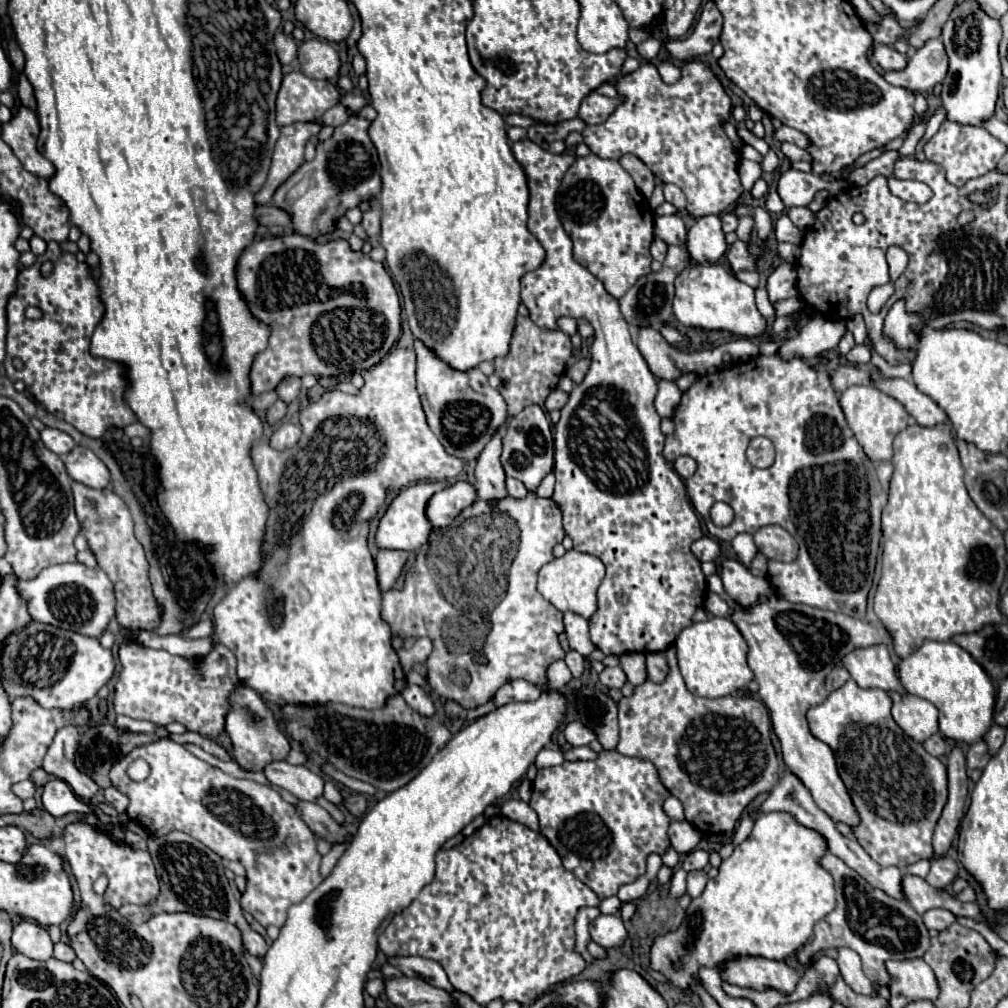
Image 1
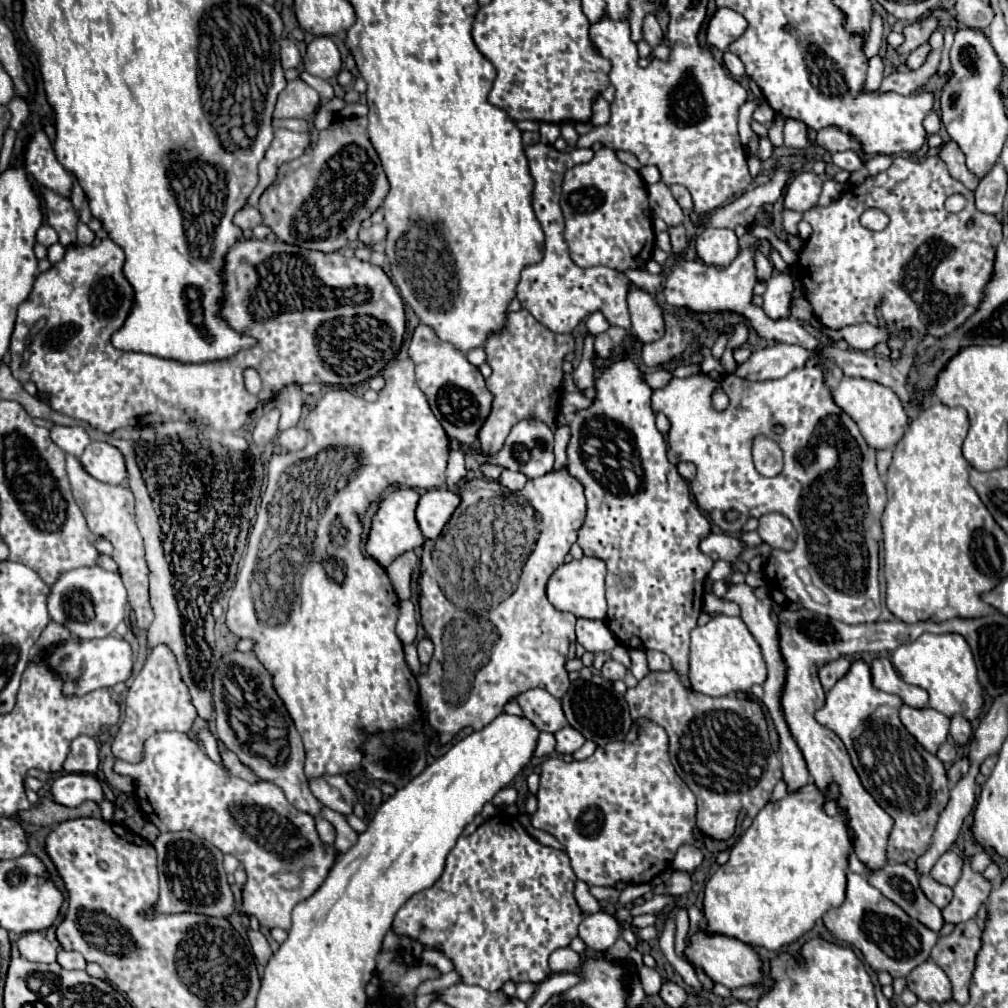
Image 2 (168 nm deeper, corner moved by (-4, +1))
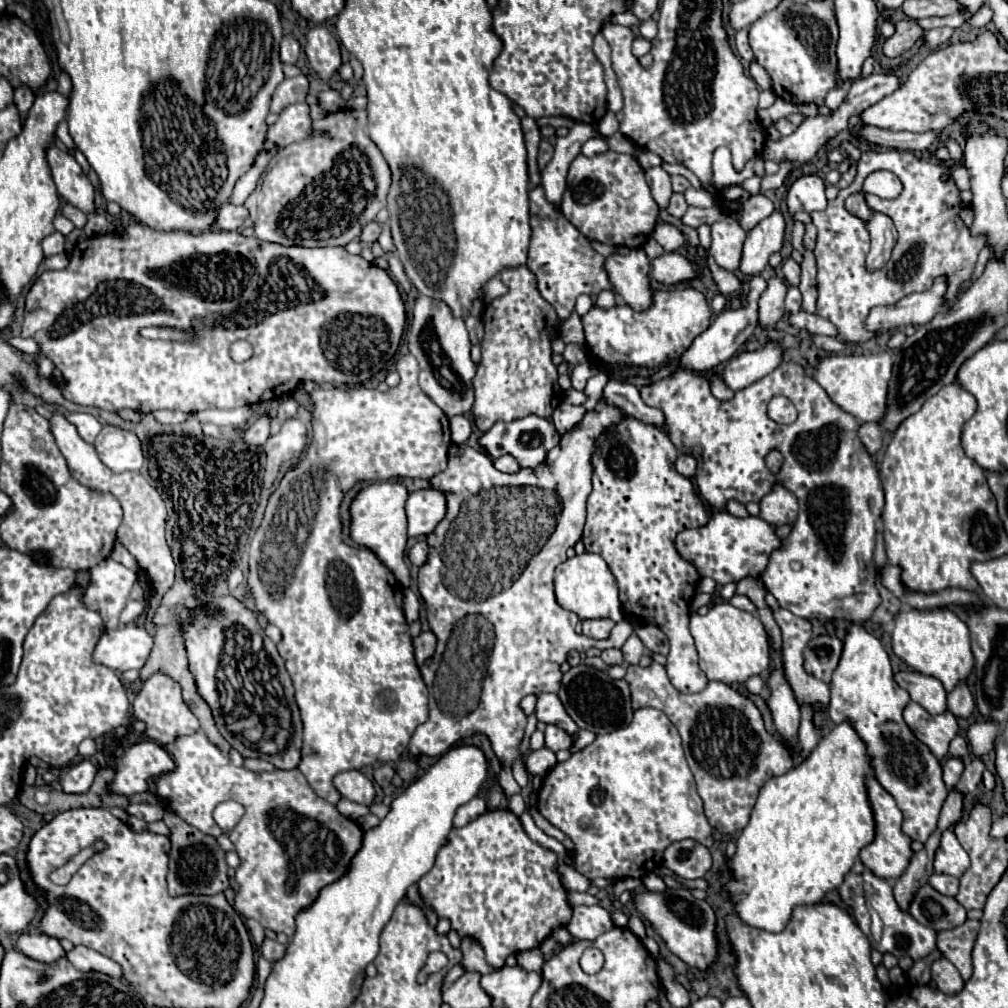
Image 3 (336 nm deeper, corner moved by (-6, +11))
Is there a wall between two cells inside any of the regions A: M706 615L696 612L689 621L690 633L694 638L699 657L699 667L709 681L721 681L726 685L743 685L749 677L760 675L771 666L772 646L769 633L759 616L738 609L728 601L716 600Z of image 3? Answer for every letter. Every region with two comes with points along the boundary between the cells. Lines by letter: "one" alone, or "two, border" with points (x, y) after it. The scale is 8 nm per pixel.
A: one

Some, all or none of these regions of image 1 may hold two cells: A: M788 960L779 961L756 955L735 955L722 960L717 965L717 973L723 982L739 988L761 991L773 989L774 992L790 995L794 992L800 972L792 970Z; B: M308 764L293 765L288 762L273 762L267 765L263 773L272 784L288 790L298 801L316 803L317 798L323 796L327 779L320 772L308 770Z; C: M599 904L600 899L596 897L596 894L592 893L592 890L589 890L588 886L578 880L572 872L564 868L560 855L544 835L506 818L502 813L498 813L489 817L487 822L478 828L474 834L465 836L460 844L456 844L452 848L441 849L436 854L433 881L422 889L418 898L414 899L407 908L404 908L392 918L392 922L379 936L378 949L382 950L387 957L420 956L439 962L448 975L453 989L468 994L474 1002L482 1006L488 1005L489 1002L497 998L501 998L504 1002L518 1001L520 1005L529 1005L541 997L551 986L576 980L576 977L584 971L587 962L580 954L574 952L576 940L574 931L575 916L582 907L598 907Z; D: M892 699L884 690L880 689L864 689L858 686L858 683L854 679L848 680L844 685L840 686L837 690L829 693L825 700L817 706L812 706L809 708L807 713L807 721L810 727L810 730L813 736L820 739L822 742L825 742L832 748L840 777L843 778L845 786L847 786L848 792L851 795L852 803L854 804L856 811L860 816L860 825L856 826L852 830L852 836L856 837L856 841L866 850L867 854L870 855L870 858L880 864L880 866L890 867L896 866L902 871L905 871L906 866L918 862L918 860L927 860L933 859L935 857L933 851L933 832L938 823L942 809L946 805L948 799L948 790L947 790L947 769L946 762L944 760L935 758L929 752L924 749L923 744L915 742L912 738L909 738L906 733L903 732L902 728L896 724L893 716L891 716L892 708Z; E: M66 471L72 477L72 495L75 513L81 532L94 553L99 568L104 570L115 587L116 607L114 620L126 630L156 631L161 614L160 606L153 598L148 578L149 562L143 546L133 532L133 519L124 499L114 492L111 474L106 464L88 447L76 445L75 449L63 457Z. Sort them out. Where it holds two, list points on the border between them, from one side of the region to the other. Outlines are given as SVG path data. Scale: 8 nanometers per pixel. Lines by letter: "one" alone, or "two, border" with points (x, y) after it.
A: one
B: one
C: one
D: one
E: two, border (73, 481), (79, 481), (95, 488), (110, 486)

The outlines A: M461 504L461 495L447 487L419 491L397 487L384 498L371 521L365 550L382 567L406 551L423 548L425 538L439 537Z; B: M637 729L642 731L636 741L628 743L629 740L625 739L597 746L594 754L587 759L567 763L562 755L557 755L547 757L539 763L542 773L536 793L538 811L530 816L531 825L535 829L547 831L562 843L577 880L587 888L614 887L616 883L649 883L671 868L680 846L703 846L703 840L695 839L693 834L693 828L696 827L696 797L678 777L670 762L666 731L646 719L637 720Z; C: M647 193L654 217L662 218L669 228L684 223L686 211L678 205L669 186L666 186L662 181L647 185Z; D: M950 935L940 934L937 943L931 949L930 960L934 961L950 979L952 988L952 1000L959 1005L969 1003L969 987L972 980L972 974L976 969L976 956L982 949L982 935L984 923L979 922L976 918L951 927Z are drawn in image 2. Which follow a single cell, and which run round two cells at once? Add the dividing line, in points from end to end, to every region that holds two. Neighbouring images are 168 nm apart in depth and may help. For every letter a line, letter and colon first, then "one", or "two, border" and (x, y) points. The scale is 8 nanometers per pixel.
A: two, border (422, 491), (416, 506), (415, 518), (421, 533), (425, 537)
B: one
C: one
D: one

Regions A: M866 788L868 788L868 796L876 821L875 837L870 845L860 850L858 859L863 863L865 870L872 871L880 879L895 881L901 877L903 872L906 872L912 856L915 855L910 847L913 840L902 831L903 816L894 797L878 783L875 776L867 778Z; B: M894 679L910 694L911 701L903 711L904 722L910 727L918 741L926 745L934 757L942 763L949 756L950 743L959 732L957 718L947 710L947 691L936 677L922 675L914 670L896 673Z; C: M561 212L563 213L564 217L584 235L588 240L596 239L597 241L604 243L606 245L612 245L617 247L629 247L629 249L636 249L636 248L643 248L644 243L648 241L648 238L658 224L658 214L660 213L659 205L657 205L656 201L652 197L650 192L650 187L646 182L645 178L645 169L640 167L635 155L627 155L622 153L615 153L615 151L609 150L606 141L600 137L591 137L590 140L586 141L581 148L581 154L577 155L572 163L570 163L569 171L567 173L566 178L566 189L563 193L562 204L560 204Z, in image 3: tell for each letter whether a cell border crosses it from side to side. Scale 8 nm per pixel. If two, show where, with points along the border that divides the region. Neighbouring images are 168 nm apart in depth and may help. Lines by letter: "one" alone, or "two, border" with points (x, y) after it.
A: one
B: two, border (911, 701), (914, 700), (931, 714), (940, 714), (946, 710)
C: two, border (609, 150), (593, 156), (581, 154)

